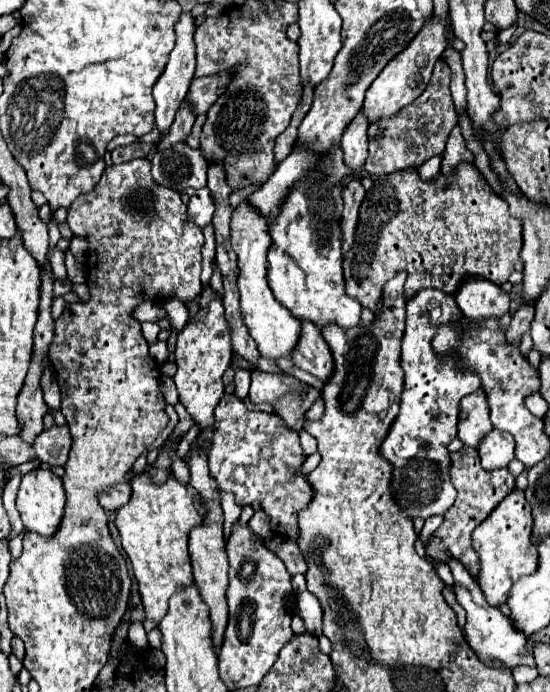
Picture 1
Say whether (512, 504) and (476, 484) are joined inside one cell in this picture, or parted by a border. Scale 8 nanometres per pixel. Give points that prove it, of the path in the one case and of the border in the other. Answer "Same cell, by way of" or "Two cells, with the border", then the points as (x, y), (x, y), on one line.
Two cells, with the border (472, 544), (472, 534), (477, 525), (483, 523), (495, 510), (495, 507), (516, 486)

